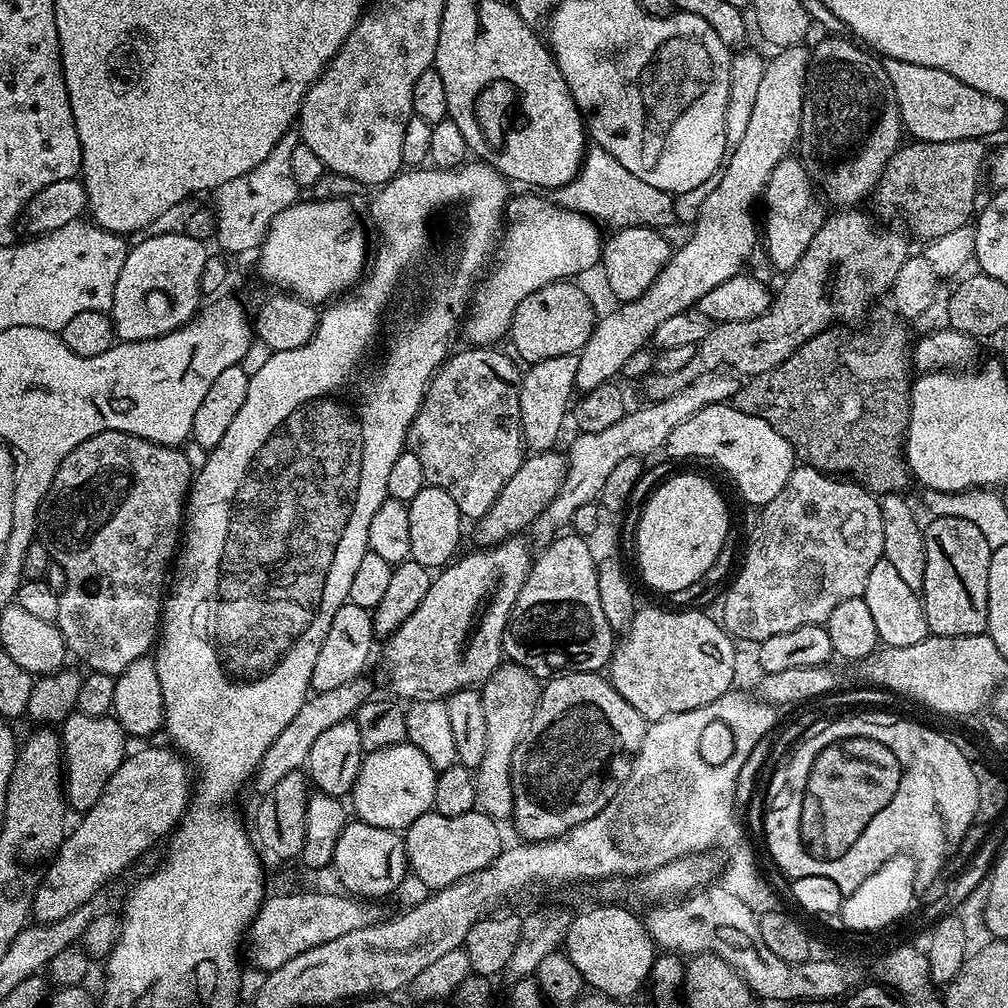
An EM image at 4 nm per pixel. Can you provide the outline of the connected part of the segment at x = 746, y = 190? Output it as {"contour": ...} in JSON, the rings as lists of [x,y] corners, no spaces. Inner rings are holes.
{"contour":[[[804,44],[781,48],[772,55],[776,56],[767,57],[762,82],[758,86],[758,95],[750,113],[750,123],[748,123],[742,142],[738,142],[731,149],[718,179],[707,189],[708,197],[700,204],[700,213],[696,216],[692,237],[681,248],[677,247],[673,251],[672,257],[668,259],[666,266],[658,274],[658,278],[654,278],[652,285],[640,295],[638,300],[621,303],[616,306],[620,308],[606,313],[605,316],[603,313],[597,319],[596,329],[590,334],[584,347],[580,349],[576,388],[581,393],[615,381],[621,375],[621,368],[625,365],[626,358],[639,348],[645,347],[651,341],[654,330],[658,330],[658,326],[662,326],[666,318],[674,318],[674,314],[687,312],[693,306],[699,305],[700,299],[710,294],[714,286],[726,282],[726,278],[741,275],[743,268],[740,267],[751,258],[752,251],[756,248],[756,240],[758,244],[758,220],[757,217],[756,220],[752,217],[752,207],[755,204],[757,207],[758,201],[763,197],[774,166],[778,166],[778,162],[782,162],[797,147],[802,122],[804,77],[808,75],[810,59],[809,49]]]}

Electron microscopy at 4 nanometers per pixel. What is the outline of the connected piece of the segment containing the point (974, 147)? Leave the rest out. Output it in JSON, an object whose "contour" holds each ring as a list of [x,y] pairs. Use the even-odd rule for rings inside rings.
{"contour":[[[983,139],[952,142],[917,140],[909,143],[897,148],[896,153],[890,158],[891,167],[888,168],[887,176],[884,176],[880,198],[883,204],[887,205],[887,209],[896,206],[904,209],[904,213],[907,213],[905,220],[907,231],[913,237],[916,235],[918,239],[924,240],[923,242],[931,242],[950,234],[951,231],[965,227],[973,219],[978,208],[976,195],[980,192],[980,168],[982,172],[986,164],[986,152],[984,154],[986,144]]]}

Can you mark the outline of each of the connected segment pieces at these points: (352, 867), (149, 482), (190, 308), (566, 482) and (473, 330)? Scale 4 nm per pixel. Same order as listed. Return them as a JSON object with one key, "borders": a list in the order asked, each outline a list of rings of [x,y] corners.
{"borders":[[[[350,822],[344,828],[342,838],[338,838],[338,846],[334,846],[331,867],[336,868],[339,887],[357,898],[388,896],[410,872],[404,837],[399,831],[359,822]]],[[[125,432],[94,434],[94,438],[86,438],[86,442],[74,446],[74,450],[66,454],[62,466],[58,466],[58,474],[54,474],[54,482],[50,490],[44,495],[42,511],[38,516],[39,523],[42,525],[38,536],[47,546],[49,557],[55,564],[62,566],[62,570],[66,570],[66,586],[60,593],[58,618],[54,623],[64,636],[64,643],[67,644],[69,653],[73,657],[76,655],[85,664],[85,669],[116,677],[122,674],[122,670],[126,670],[126,666],[130,666],[130,662],[149,655],[157,643],[162,609],[166,599],[166,585],[170,580],[170,569],[178,556],[178,545],[182,540],[182,525],[186,520],[186,501],[194,479],[194,464],[192,468],[191,462],[180,451],[179,447],[155,444],[146,438],[138,438],[134,434]]],[[[180,230],[147,236],[141,244],[129,247],[114,286],[110,315],[120,342],[170,334],[191,322],[202,307],[202,266],[206,266],[210,255],[209,249],[204,249],[205,241],[190,238]]],[[[721,370],[702,374],[702,378],[694,378],[684,388],[678,390],[664,401],[645,403],[645,408],[625,411],[624,416],[609,426],[607,430],[597,432],[580,432],[577,440],[566,448],[568,472],[560,484],[558,494],[550,502],[546,511],[546,520],[552,524],[567,525],[578,506],[593,503],[599,497],[602,486],[606,486],[606,478],[618,462],[635,456],[647,457],[647,452],[656,452],[665,447],[674,430],[674,426],[682,426],[688,416],[694,415],[711,404],[723,404],[731,401],[732,395],[739,390],[741,381],[731,371]]],[[[528,195],[532,196],[524,196],[517,204],[515,201],[511,205],[510,219],[494,253],[497,264],[493,263],[487,269],[486,275],[474,289],[470,315],[462,324],[462,336],[464,332],[469,345],[492,346],[503,336],[505,339],[512,327],[514,310],[526,294],[534,294],[534,290],[556,280],[576,278],[579,272],[588,272],[595,264],[597,267],[601,263],[602,235],[596,229],[598,224],[595,219],[561,208],[555,202],[543,204],[536,197],[539,195]]]]}

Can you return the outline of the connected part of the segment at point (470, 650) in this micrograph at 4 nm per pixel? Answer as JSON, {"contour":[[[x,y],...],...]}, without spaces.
{"contour":[[[524,538],[503,540],[501,544],[484,546],[476,551],[480,552],[472,552],[469,556],[464,557],[461,555],[459,558],[453,559],[443,570],[437,571],[430,590],[426,590],[426,598],[422,598],[422,602],[418,602],[418,610],[414,610],[414,614],[410,614],[410,618],[406,618],[406,622],[402,624],[400,629],[387,637],[385,644],[388,645],[384,648],[384,664],[388,667],[388,684],[392,687],[393,693],[391,692],[391,695],[393,697],[403,698],[408,702],[421,698],[447,698],[450,693],[463,688],[476,688],[483,685],[484,681],[490,678],[490,674],[500,667],[504,650],[504,631],[508,625],[514,602],[518,598],[518,594],[528,577],[528,572],[532,568],[534,552],[528,549],[528,544],[524,541]]]}

